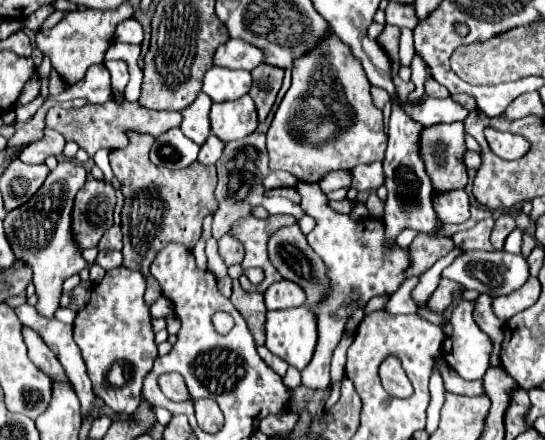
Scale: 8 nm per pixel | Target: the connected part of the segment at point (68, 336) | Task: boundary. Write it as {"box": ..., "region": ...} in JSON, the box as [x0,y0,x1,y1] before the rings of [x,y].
{"box":[16,302,94,416],"region":[[[28,302],[18,306],[16,310],[18,320],[26,326],[36,330],[36,334],[44,340],[44,344],[56,354],[56,358],[60,360],[60,364],[64,366],[68,378],[72,380],[72,386],[76,388],[76,396],[82,402],[82,416],[88,416],[92,412],[94,406],[94,392],[92,392],[92,384],[90,378],[86,374],[86,366],[80,354],[80,348],[76,346],[74,338],[72,338],[72,326],[70,324],[62,324],[56,318],[48,320],[46,316],[40,316],[36,312],[34,306],[30,306]]]}

